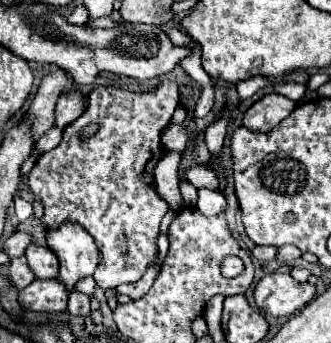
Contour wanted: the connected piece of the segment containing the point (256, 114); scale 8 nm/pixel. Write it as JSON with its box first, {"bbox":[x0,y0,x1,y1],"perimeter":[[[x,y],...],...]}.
{"bbox":[244,94,296,132],"perimeter":[[[266,94],[246,110],[244,126],[254,132],[268,132],[278,126],[282,118],[288,118],[294,108],[296,102],[292,102],[290,98],[282,94]]]}

